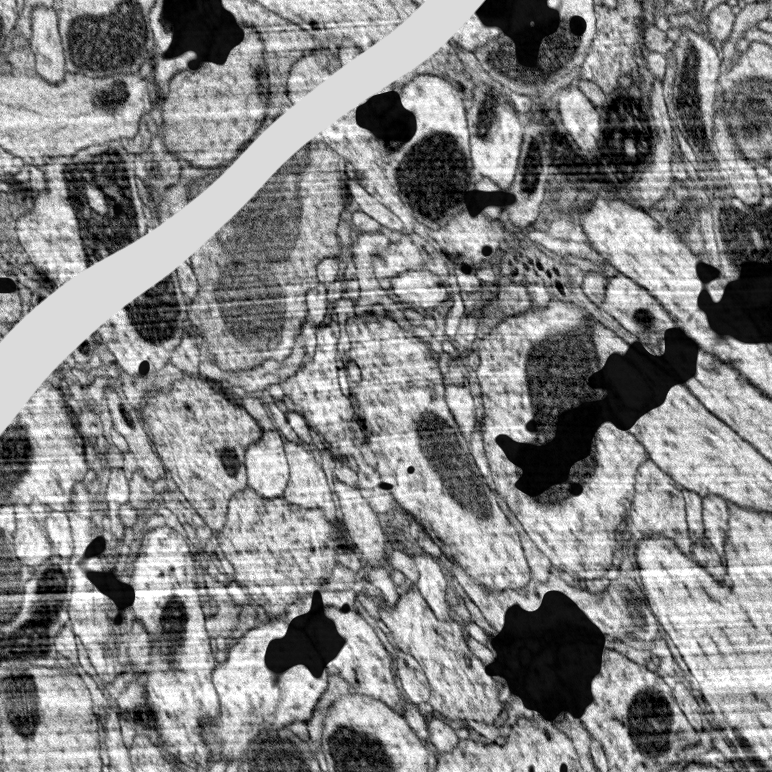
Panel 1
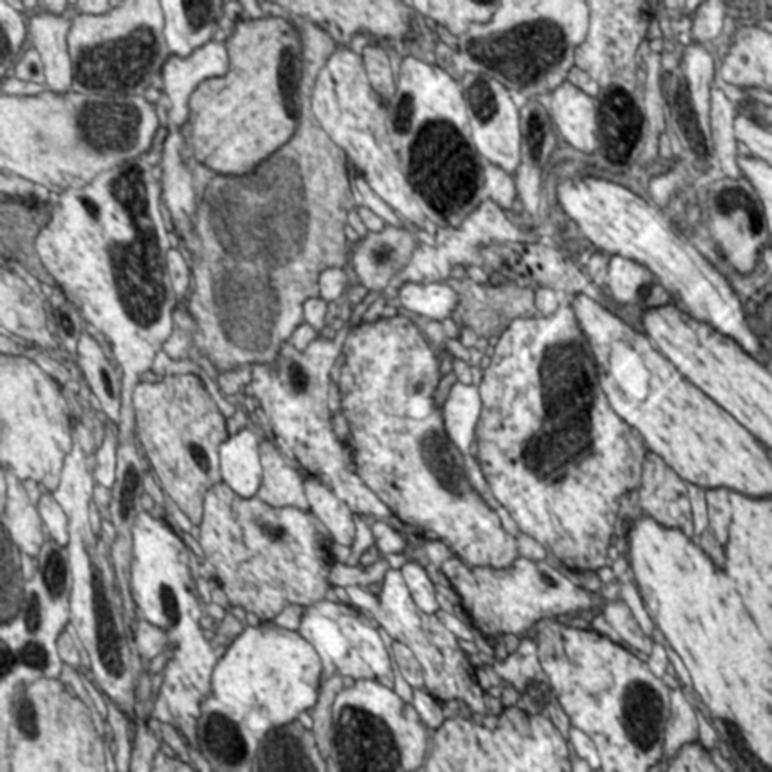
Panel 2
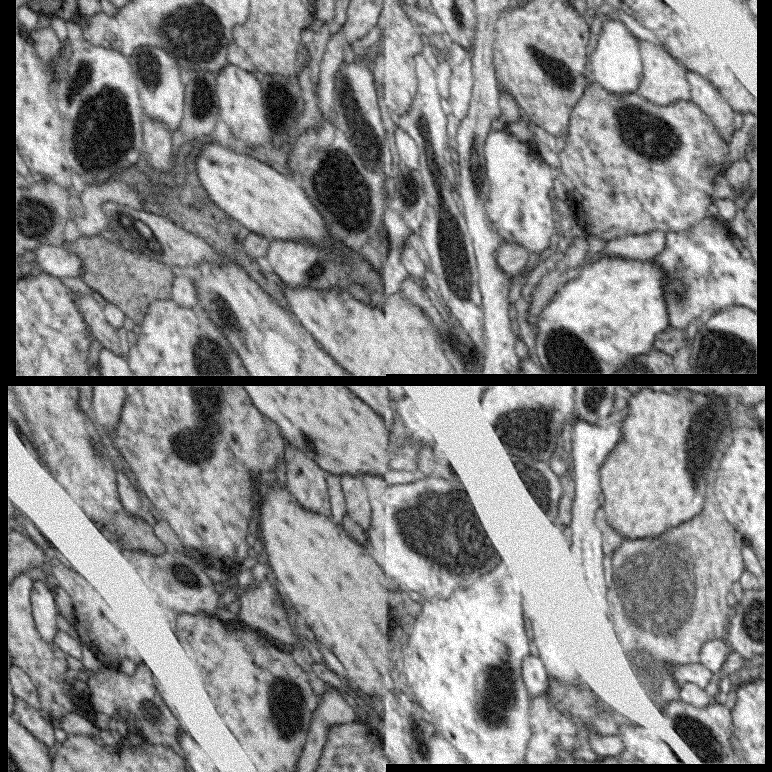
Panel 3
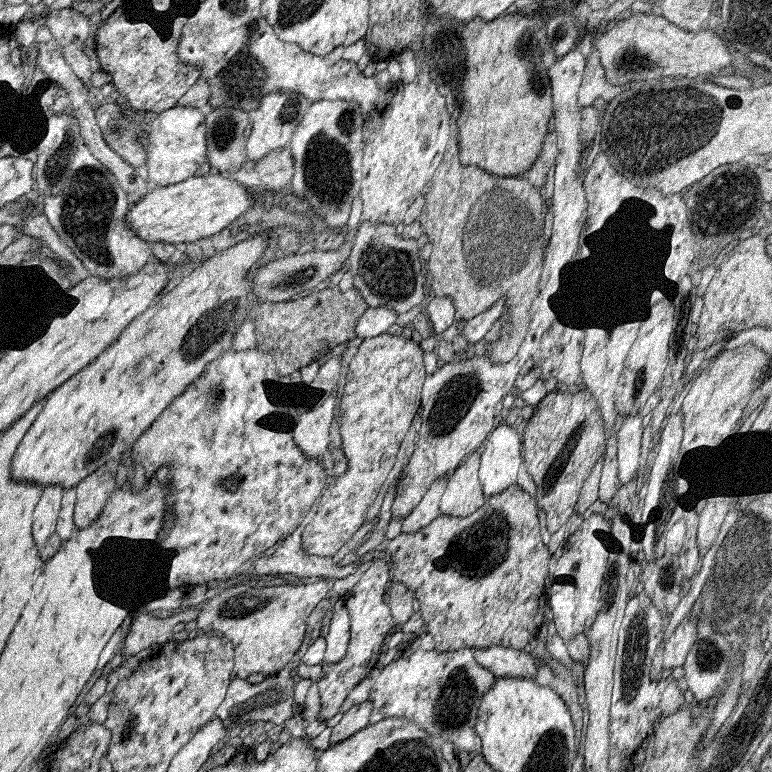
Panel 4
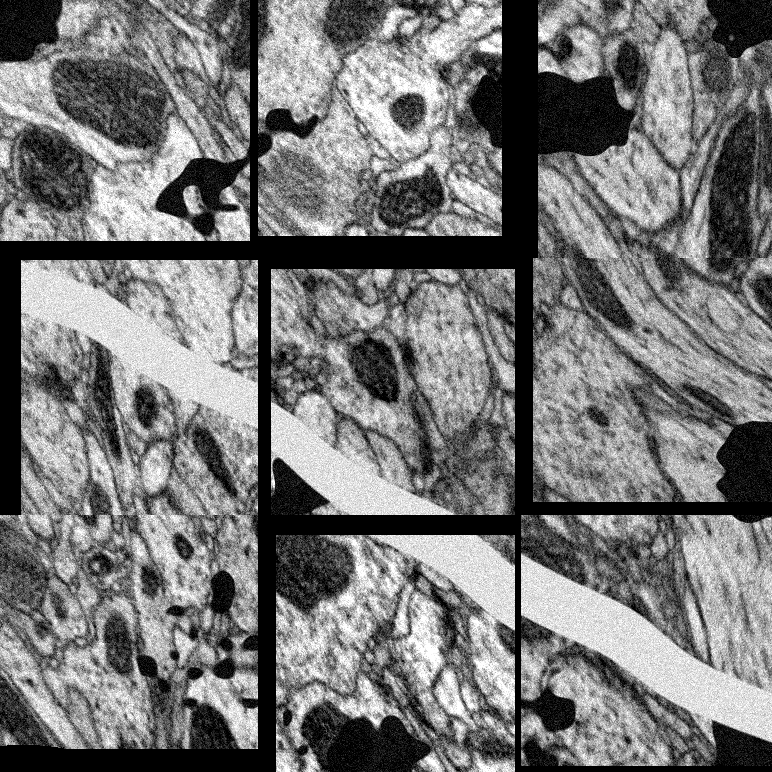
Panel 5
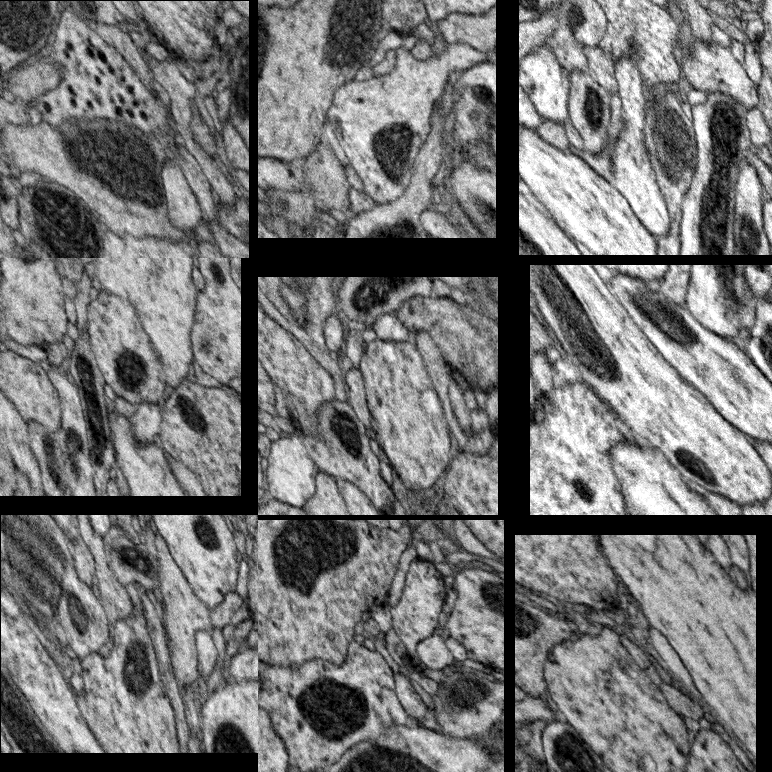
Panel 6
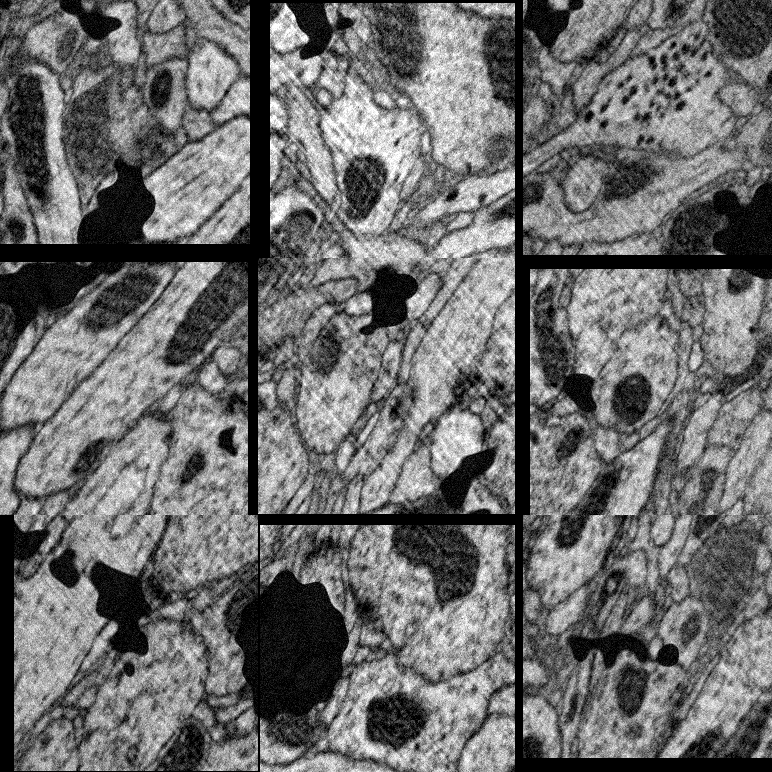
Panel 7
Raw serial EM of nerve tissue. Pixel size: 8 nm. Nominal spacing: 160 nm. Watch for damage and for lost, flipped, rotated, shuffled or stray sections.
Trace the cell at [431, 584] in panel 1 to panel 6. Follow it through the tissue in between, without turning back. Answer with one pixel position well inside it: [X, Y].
[433, 651]

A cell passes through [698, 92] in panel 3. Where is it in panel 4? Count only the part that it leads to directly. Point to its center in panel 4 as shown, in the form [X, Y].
[427, 509]

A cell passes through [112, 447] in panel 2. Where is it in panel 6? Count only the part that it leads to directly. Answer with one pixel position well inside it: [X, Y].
[148, 423]

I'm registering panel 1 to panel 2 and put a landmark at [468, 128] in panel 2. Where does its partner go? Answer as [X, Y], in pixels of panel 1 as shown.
[480, 140]

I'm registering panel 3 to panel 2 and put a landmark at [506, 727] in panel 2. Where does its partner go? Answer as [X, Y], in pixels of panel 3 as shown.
[115, 741]

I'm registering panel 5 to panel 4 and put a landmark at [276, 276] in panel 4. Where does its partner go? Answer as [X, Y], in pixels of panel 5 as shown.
[545, 230]

